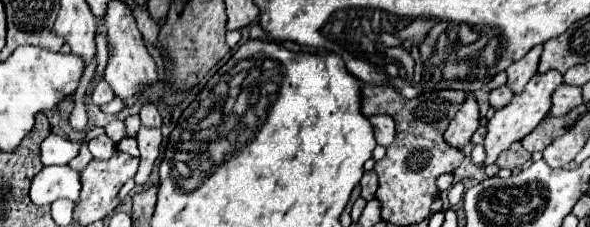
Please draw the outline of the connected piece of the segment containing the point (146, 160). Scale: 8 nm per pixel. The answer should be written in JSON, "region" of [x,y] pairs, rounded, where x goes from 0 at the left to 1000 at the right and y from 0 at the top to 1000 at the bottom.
{"region":[[[241,551],[231,621],[234,621],[234,656],[237,656],[237,736],[234,736],[227,797],[231,797],[231,815],[244,815],[251,797],[251,771],[271,674],[271,630],[275,630],[271,568],[254,568],[254,559]]]}

